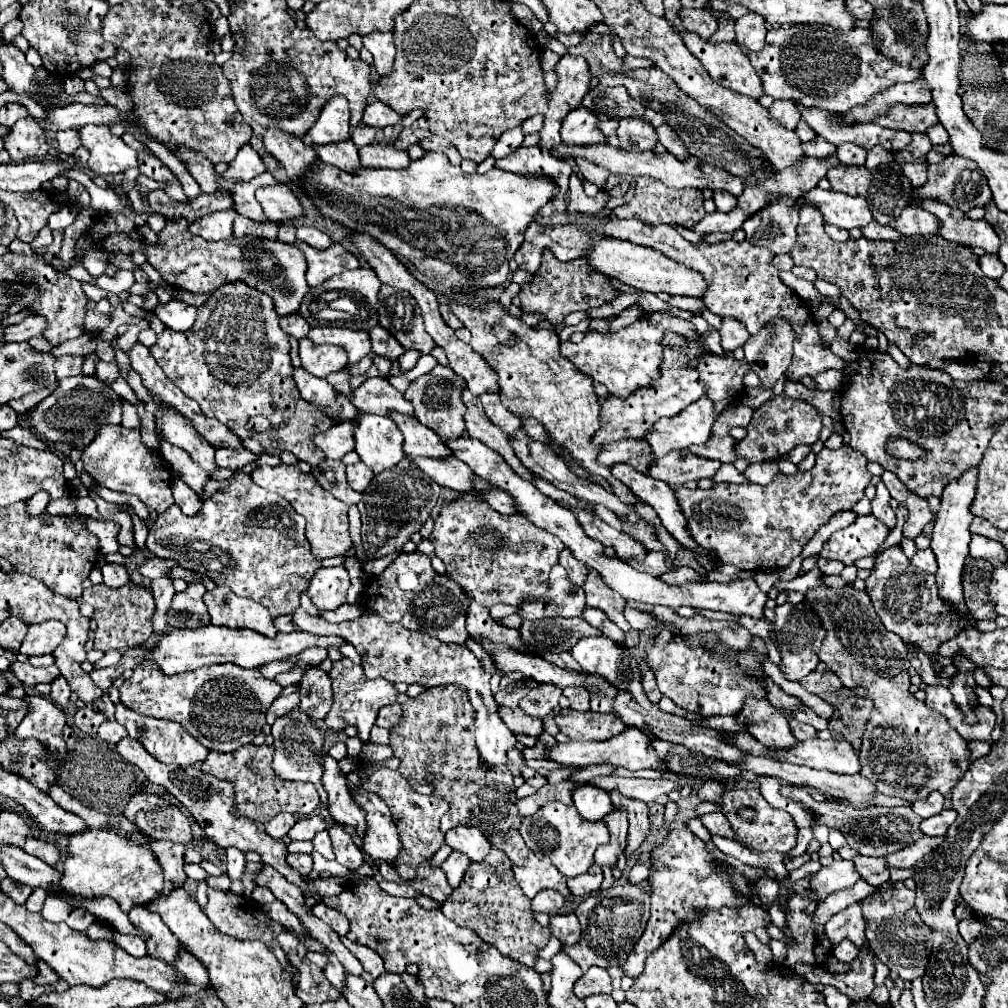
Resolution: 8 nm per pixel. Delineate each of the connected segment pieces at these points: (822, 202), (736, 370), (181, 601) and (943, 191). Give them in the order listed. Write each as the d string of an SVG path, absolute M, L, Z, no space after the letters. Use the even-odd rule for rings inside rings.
M814 187L806 193L806 199L820 207L828 225L836 225L840 229L866 227L868 223L876 221L866 199L860 195L842 195L838 191L824 191Z
M704 351L698 355L696 363L696 371L700 373L698 381L706 385L706 397L712 399L716 415L720 415L728 405L742 401L744 375L750 371L748 363L738 361L730 351L724 355Z
M200 583L188 585L186 591L176 593L172 601L172 611L168 611L168 625L176 629L184 629L184 627L194 629L200 625L210 625L210 615L202 601L204 593L206 589Z
M948 155L944 161L936 165L928 165L928 181L926 185L914 189L912 199L936 199L940 203L946 203L950 207L960 209L962 213L968 213L972 207L984 207L988 201L992 201L992 191L988 187L988 181L984 179L984 173L976 163L958 157L958 155Z

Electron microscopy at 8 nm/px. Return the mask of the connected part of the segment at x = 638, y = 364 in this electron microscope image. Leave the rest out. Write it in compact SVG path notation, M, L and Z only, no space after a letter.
M644 313L636 323L620 329L618 333L596 333L588 331L586 337L580 343L566 341L562 343L560 351L564 357L568 357L584 375L592 377L594 383L602 383L608 387L610 395L614 397L628 397L640 387L652 385L660 377L660 365L664 363L664 345L662 339L666 331L672 331L676 335L682 335L688 343L694 343L696 327L676 315L668 313Z

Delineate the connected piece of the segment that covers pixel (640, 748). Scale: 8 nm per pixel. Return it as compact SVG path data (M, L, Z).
M628 727L626 731L622 731L620 735L608 739L608 741L568 741L568 743L560 743L560 745L548 749L548 757L562 763L562 765L572 765L572 767L584 767L584 765L592 765L592 763L610 763L610 765L616 765L616 767L626 767L630 771L660 769L660 765L666 767L666 757L664 759L656 757L654 747L650 743L650 737L636 727Z

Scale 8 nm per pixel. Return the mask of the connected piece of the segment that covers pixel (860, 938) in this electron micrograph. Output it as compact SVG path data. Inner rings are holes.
M850 905L848 909L836 913L826 925L824 933L830 939L832 947L836 947L840 941L850 939L860 949L870 949L870 943L864 935L864 917L860 911L860 905Z

